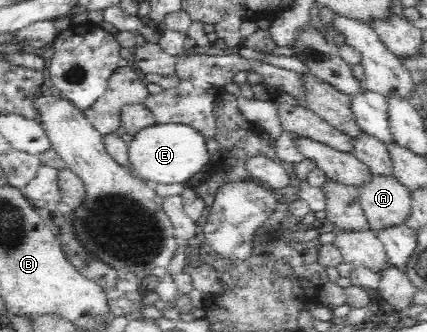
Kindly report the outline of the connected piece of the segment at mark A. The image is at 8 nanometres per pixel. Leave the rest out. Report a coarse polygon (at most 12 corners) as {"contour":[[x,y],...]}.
{"contour":[[372,174],[353,188],[371,229],[400,225],[409,189]]}

